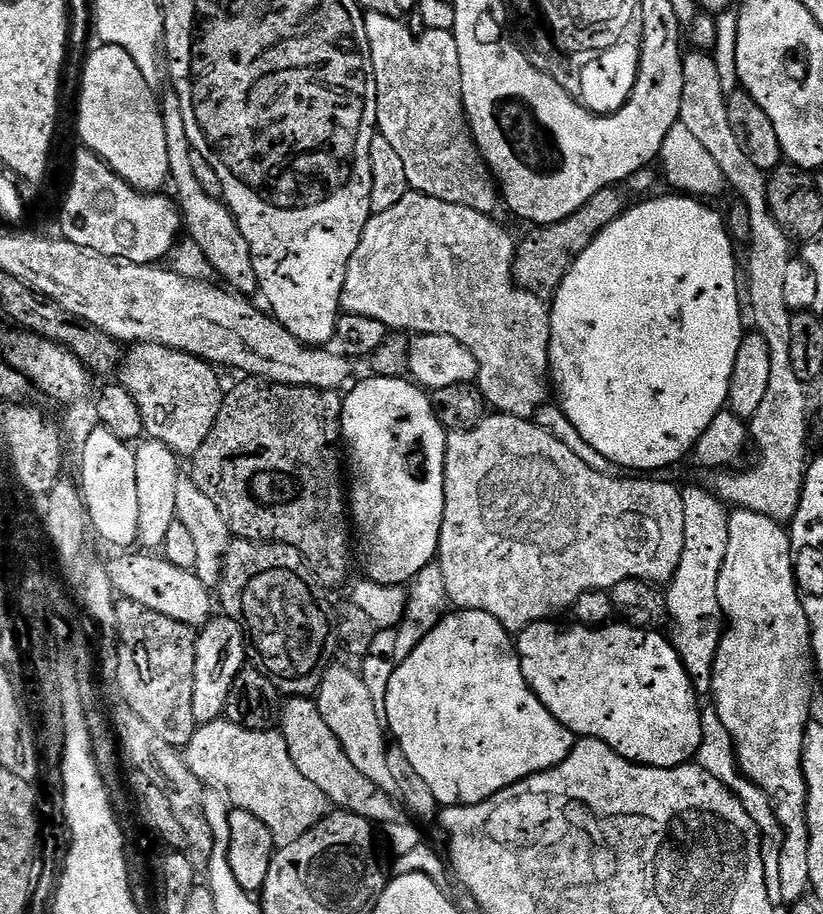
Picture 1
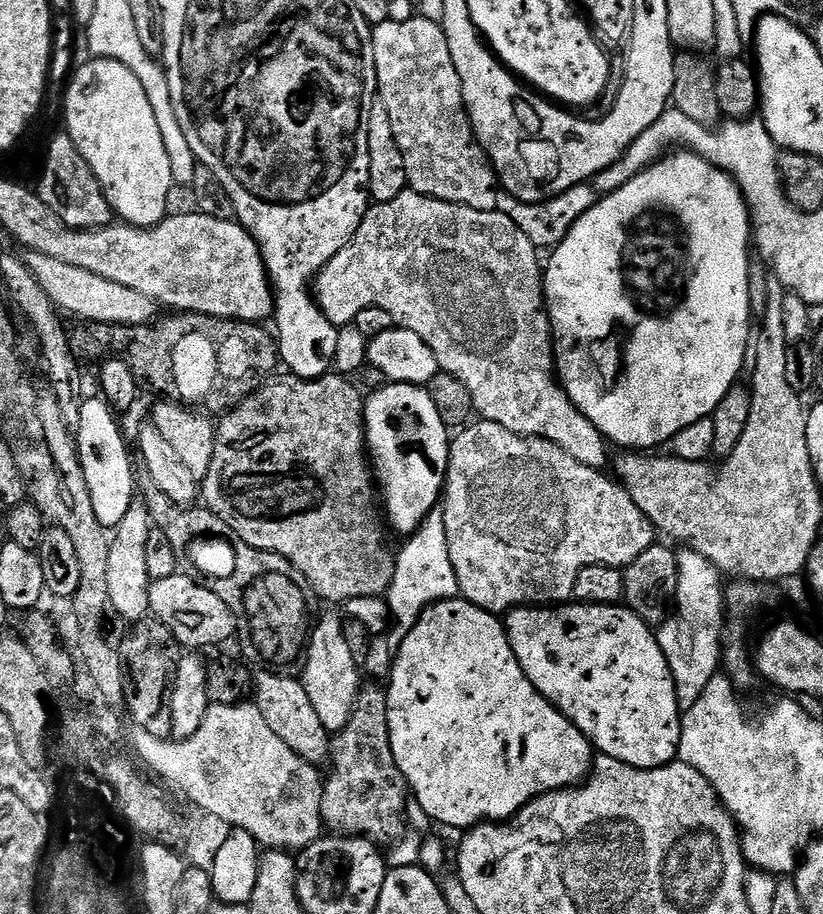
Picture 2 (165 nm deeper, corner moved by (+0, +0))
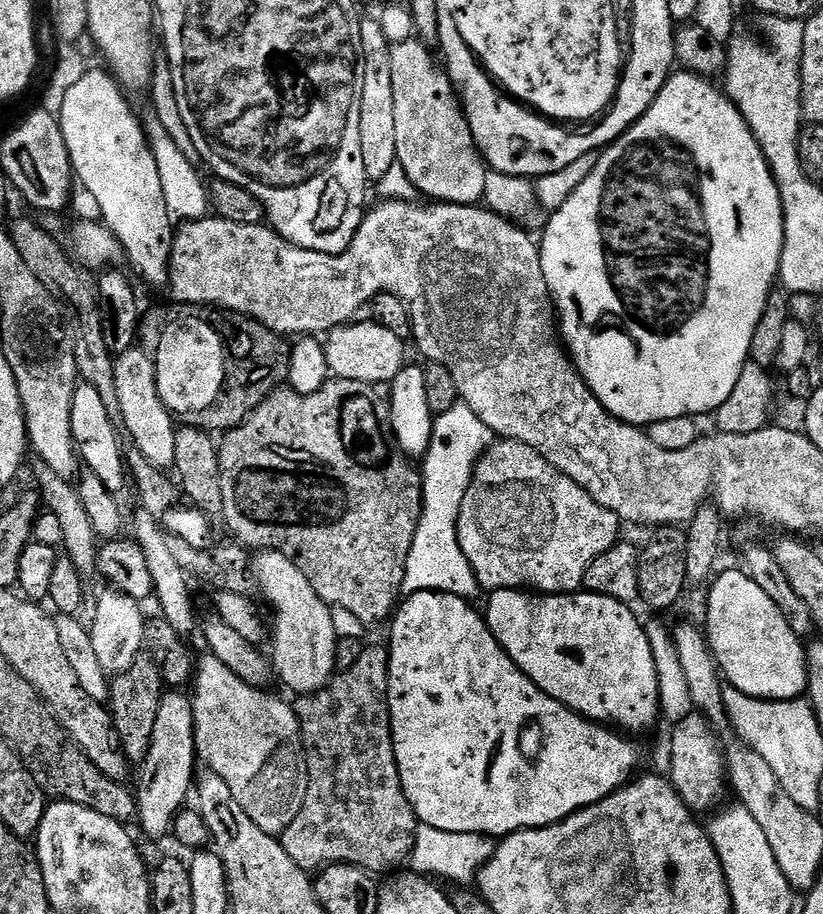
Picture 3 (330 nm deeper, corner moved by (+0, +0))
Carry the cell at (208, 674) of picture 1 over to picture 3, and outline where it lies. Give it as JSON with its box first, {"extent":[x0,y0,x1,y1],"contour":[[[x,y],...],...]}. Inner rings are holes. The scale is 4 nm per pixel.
{"extent":[138,691,198,836],"contour":[[[165,691],[162,702],[158,706],[158,714],[154,718],[154,734],[150,742],[150,750],[142,762],[144,773],[140,776],[141,792],[138,792],[138,824],[144,827],[148,836],[164,836],[173,831],[176,815],[185,807],[184,799],[194,788],[194,777],[198,772],[198,755],[196,752],[196,709],[193,701],[183,696],[183,691]]]}

